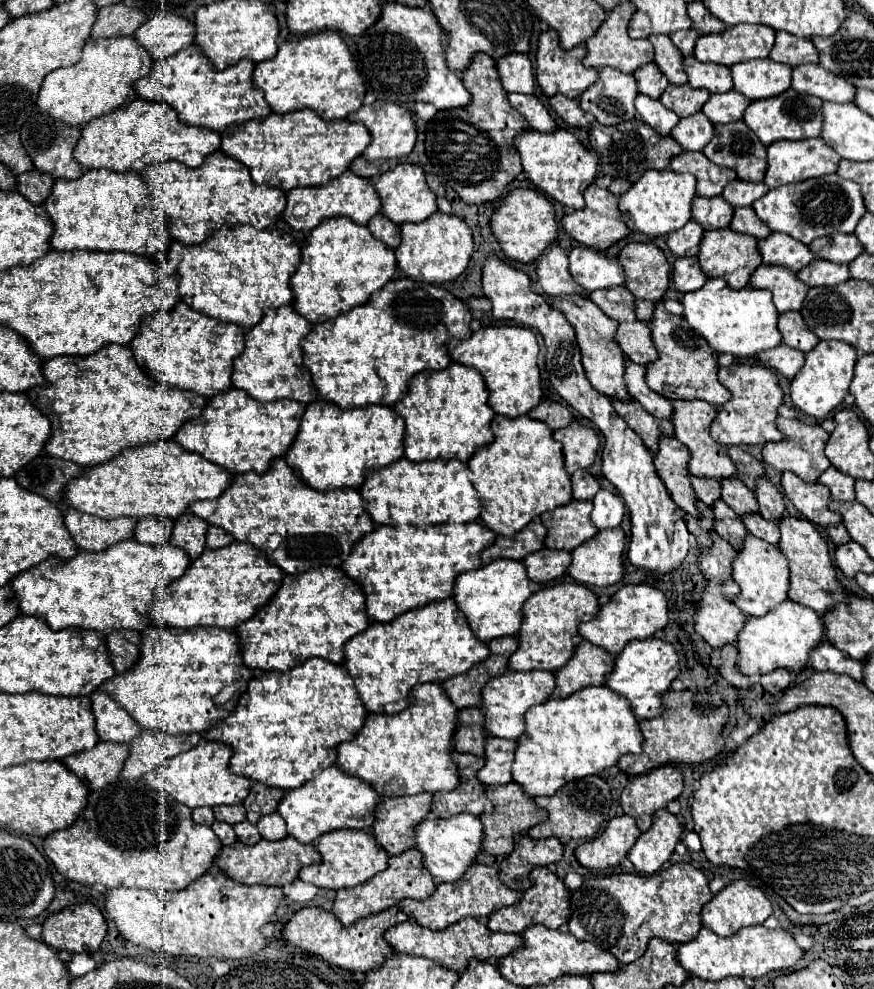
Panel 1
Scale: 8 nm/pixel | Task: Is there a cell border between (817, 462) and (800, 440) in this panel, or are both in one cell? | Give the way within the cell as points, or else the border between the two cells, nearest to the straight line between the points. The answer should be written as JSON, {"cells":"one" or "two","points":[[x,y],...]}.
{"cells":"one","points":[[817,461]]}

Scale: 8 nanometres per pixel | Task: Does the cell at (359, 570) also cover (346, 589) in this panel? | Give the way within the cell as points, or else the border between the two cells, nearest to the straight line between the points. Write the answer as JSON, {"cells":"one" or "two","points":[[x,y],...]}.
{"cells":"two","points":[[340,568],[346,572],[347,577],[356,581],[357,585],[359,585],[365,598],[365,611],[371,620]]}

